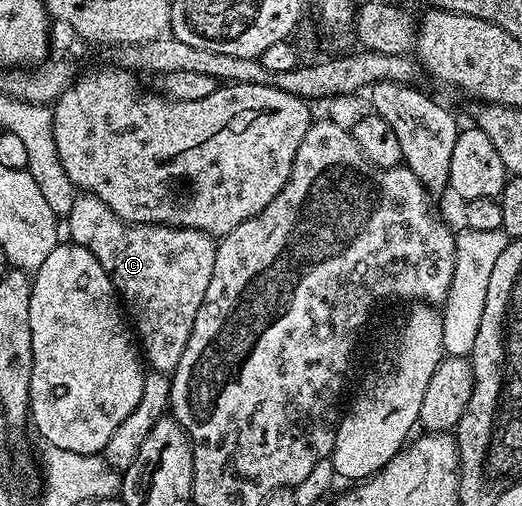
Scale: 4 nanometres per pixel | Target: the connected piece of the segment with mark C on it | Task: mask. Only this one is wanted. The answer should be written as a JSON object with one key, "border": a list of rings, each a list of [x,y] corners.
{"border":[[[88,194],[76,197],[67,223],[68,239],[91,250],[103,270],[107,270],[124,311],[135,329],[140,351],[148,367],[154,372],[173,373],[179,366],[179,358],[183,358],[183,350],[187,350],[187,338],[191,338],[195,314],[199,314],[203,294],[207,294],[207,282],[211,282],[211,270],[215,270],[217,240],[194,228],[172,228],[170,224],[128,224],[118,218],[102,200]]]}

